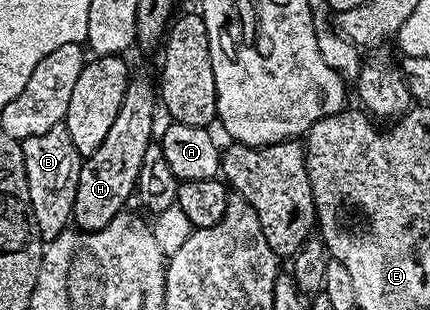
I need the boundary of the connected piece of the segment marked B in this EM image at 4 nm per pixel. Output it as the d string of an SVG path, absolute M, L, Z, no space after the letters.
M62 125L38 137L23 140L26 181L30 189L32 216L38 225L40 238L47 241L69 230L74 209L74 193L78 193L78 173L82 157L70 141L70 133Z

